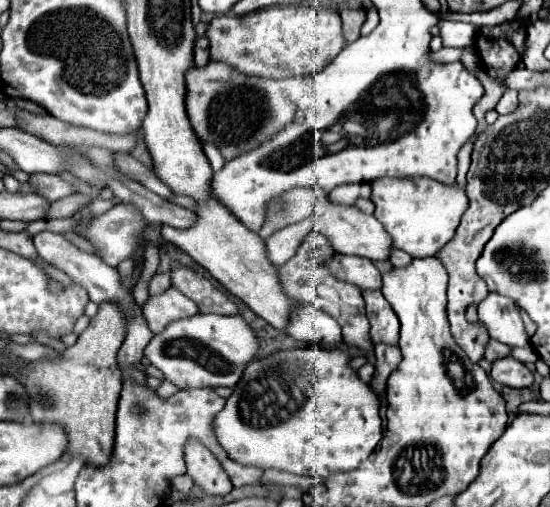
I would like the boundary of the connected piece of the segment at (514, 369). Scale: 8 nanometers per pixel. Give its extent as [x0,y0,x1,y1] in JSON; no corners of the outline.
[491,357,533,387]

